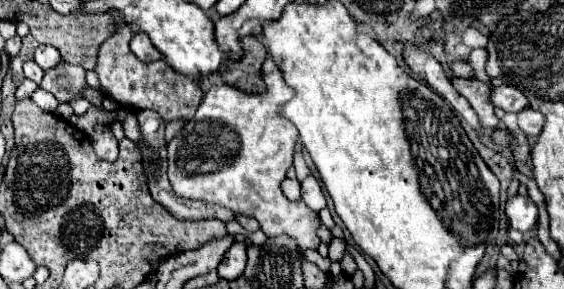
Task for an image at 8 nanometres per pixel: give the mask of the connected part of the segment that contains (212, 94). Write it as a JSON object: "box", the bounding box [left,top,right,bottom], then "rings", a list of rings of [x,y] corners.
{"box":[167,60,321,250],"rings":[[[265,60],[263,64],[263,82],[265,90],[263,92],[245,92],[237,86],[229,86],[225,82],[213,84],[205,96],[203,102],[195,114],[193,120],[189,120],[183,130],[169,142],[167,146],[167,160],[169,160],[169,182],[171,188],[177,196],[187,198],[187,200],[201,200],[201,202],[211,202],[225,206],[233,210],[235,214],[251,216],[261,224],[261,230],[269,238],[277,238],[281,234],[289,236],[291,240],[297,242],[301,250],[313,248],[321,244],[317,230],[321,226],[319,214],[309,210],[301,200],[291,202],[283,196],[281,192],[281,182],[285,180],[285,174],[289,166],[293,164],[293,152],[295,144],[299,140],[299,132],[289,120],[281,120],[277,116],[277,110],[281,104],[293,98],[293,90],[285,84],[281,70],[273,60]]]}

